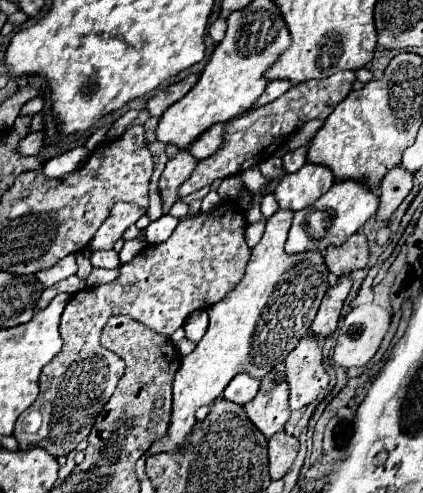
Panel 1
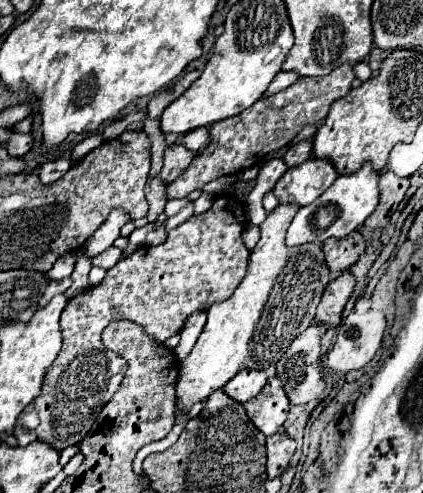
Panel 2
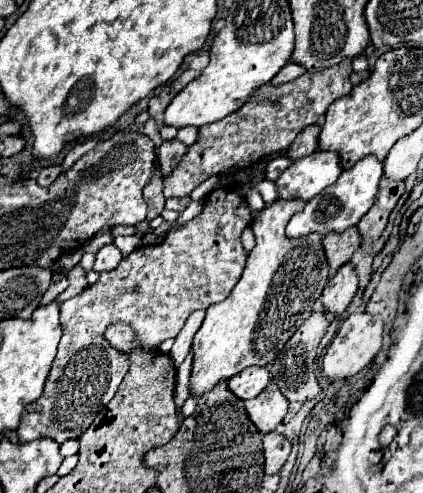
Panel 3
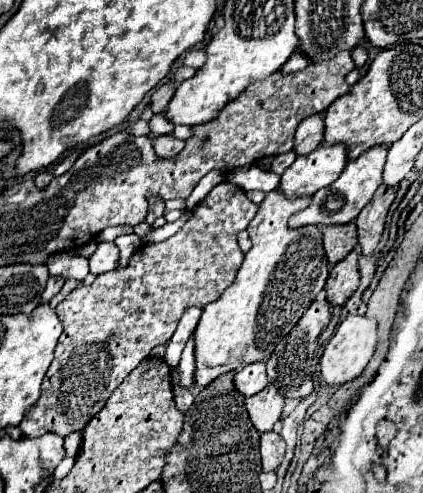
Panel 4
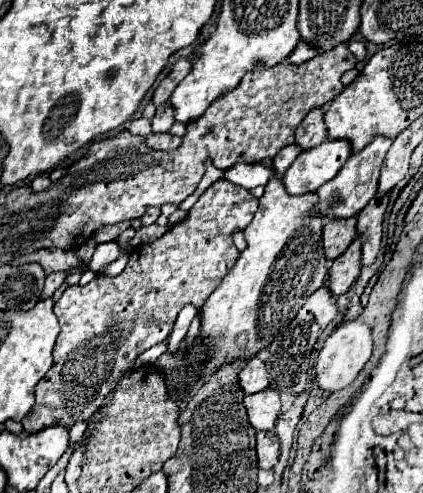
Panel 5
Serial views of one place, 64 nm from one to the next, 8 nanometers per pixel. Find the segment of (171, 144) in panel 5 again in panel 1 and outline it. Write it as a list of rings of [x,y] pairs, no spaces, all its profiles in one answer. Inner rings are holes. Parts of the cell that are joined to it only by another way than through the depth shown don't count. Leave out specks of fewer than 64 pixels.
[[[178,152],[176,158],[168,160],[166,170],[162,172],[160,184],[158,184],[162,204],[164,204],[164,214],[168,214],[174,202],[178,200],[178,188],[190,178],[194,168],[196,168],[196,160],[194,156],[190,156],[190,152]]]

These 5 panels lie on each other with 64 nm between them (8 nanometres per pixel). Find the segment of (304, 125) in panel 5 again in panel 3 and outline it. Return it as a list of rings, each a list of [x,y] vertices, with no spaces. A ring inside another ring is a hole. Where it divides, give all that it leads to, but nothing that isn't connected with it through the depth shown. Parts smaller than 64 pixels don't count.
[[[318,126],[304,128],[304,132],[300,132],[298,138],[292,142],[292,146],[288,148],[286,156],[294,162],[294,160],[300,160],[300,158],[310,156],[312,152],[316,152],[316,148],[318,148],[318,134],[320,134]]]

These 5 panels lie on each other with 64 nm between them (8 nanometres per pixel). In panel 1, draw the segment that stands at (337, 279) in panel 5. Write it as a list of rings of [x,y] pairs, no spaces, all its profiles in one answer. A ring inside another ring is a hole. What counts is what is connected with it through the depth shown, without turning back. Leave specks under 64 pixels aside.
[[[342,276],[340,282],[326,292],[326,296],[324,296],[324,300],[320,304],[320,310],[316,314],[316,320],[310,326],[310,332],[308,332],[310,336],[314,336],[318,340],[324,340],[330,334],[334,334],[334,330],[338,328],[342,304],[344,304],[350,288],[352,288],[352,280]]]

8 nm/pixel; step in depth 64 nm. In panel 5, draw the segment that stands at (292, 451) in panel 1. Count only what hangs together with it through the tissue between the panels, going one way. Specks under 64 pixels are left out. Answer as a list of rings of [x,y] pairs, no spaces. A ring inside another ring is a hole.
[[[258,432],[256,434],[256,452],[258,452],[258,464],[264,470],[272,470],[280,456],[280,440],[274,432]]]

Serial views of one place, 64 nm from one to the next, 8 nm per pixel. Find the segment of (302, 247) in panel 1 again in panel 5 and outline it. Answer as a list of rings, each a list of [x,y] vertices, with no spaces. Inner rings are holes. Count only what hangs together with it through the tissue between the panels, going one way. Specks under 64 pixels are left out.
[[[378,136],[364,150],[352,154],[348,158],[348,162],[340,168],[338,176],[332,178],[332,182],[326,182],[316,192],[318,194],[318,204],[310,212],[310,216],[324,216],[324,218],[350,218],[350,216],[356,216],[370,202],[370,198],[378,190],[380,168],[382,168],[382,162],[384,162],[384,156],[386,156],[390,144],[392,144],[392,138]]]

